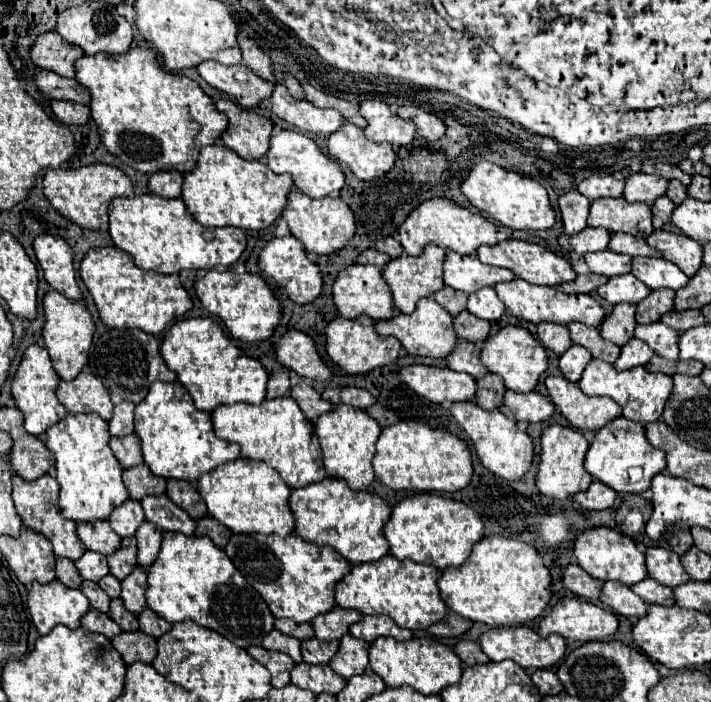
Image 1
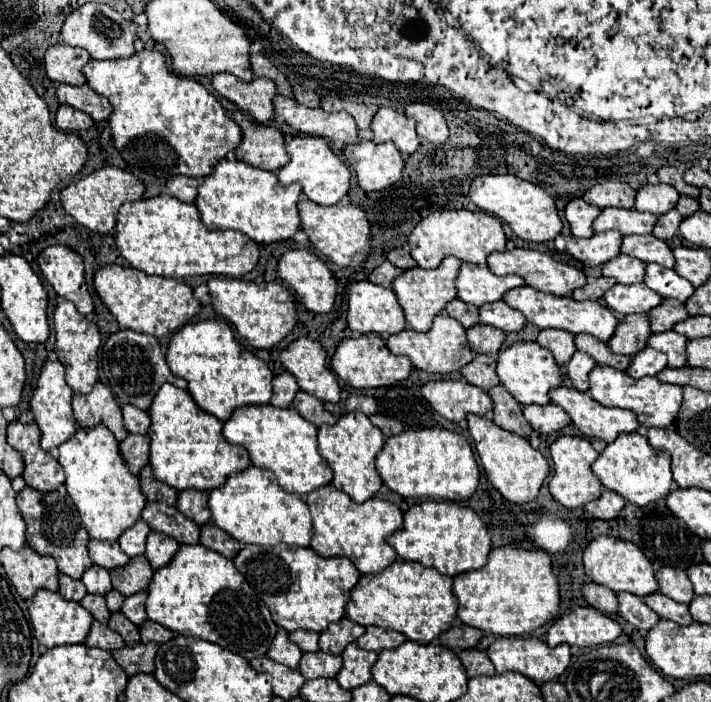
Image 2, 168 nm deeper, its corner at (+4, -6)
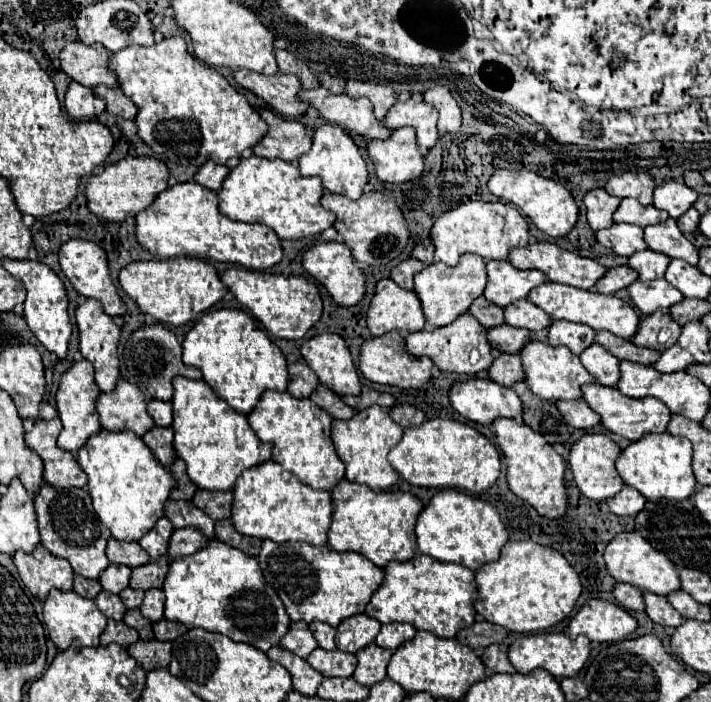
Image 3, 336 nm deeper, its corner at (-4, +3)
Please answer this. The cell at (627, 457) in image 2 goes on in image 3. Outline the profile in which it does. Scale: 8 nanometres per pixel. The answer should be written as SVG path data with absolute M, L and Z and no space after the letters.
M645 434L643 438L631 442L615 460L615 468L627 486L639 490L647 500L685 500L695 488L695 476L691 470L691 442L673 434Z

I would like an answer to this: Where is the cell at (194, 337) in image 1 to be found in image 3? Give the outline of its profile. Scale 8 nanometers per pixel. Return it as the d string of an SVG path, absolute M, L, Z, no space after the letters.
M221 308L201 316L185 334L183 362L199 368L213 392L241 414L249 414L265 390L285 392L287 388L287 362L281 350L243 310Z

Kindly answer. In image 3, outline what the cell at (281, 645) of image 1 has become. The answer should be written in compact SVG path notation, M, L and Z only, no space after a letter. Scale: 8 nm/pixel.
M291 622L289 632L281 638L279 646L297 654L297 656L301 656L301 658L307 658L307 654L313 648L317 648L317 642L315 642L315 638L309 632L309 626L305 622Z

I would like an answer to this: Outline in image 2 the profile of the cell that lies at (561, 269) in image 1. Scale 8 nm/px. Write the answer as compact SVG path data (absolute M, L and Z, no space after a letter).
M511 249L511 251L503 251L503 253L493 253L493 255L489 255L489 269L495 275L507 275L507 273L519 275L525 279L525 283L529 287L543 291L543 293L557 295L557 297L569 297L577 287L583 287L587 283L587 277L581 269L577 269L573 265L565 265L545 253L531 251L531 249Z

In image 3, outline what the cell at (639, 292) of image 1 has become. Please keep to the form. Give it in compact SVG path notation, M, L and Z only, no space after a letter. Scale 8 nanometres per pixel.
M663 278L651 280L651 282L637 280L637 282L627 286L627 292L629 292L633 304L643 314L651 314L659 308L667 310L669 306L683 300L683 294L675 286L669 286L669 282L665 282Z

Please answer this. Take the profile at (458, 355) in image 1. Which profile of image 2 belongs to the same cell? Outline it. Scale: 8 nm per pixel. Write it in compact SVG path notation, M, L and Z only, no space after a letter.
M475 355L475 359L461 369L461 375L465 381L489 391L491 387L499 385L499 377L495 373L497 367L497 355Z

